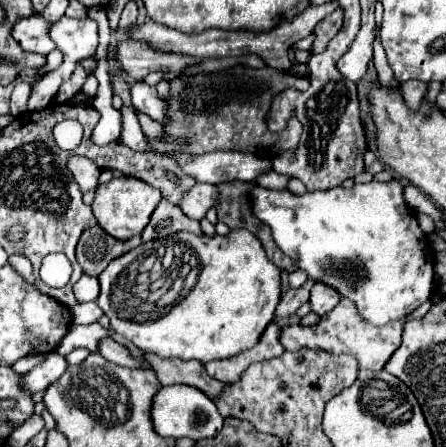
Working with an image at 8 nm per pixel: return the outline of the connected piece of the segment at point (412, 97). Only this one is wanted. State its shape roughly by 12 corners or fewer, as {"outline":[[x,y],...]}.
{"outline":[[405,82],[401,92],[407,106],[417,108],[427,94],[427,84]]}

